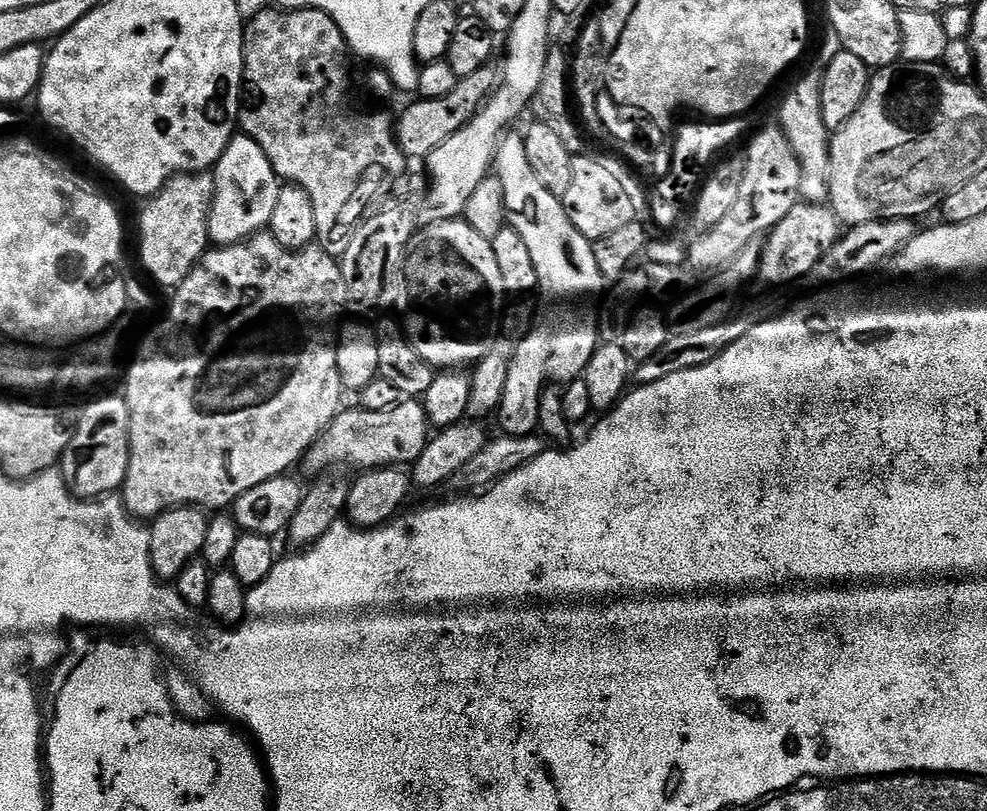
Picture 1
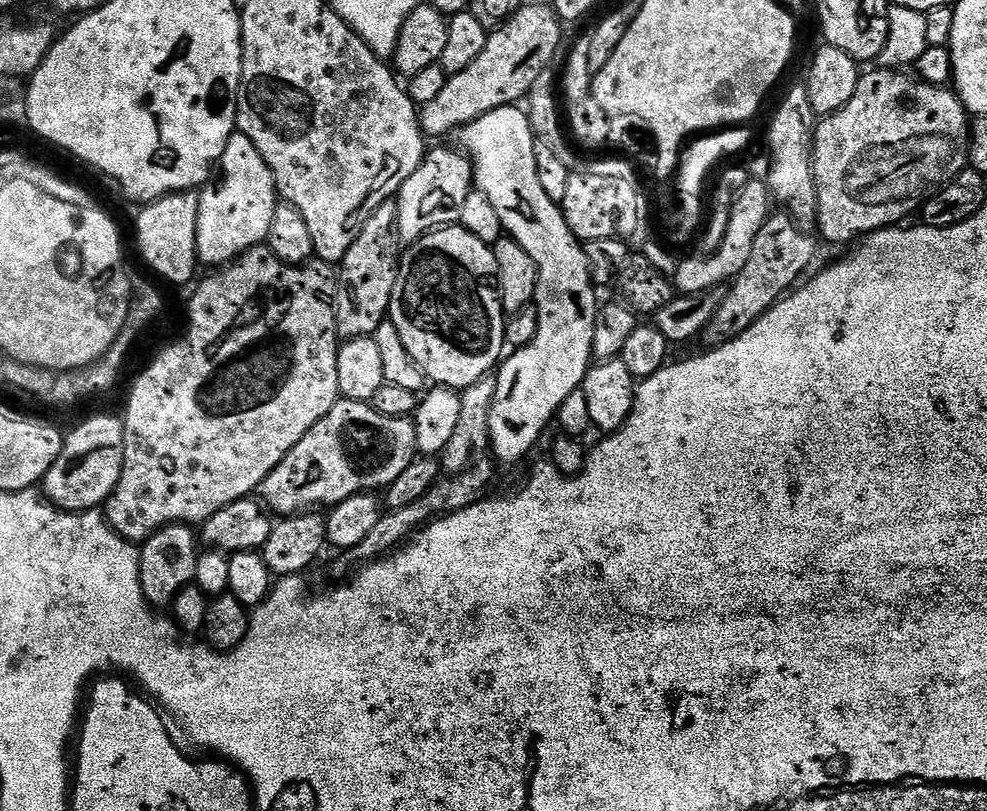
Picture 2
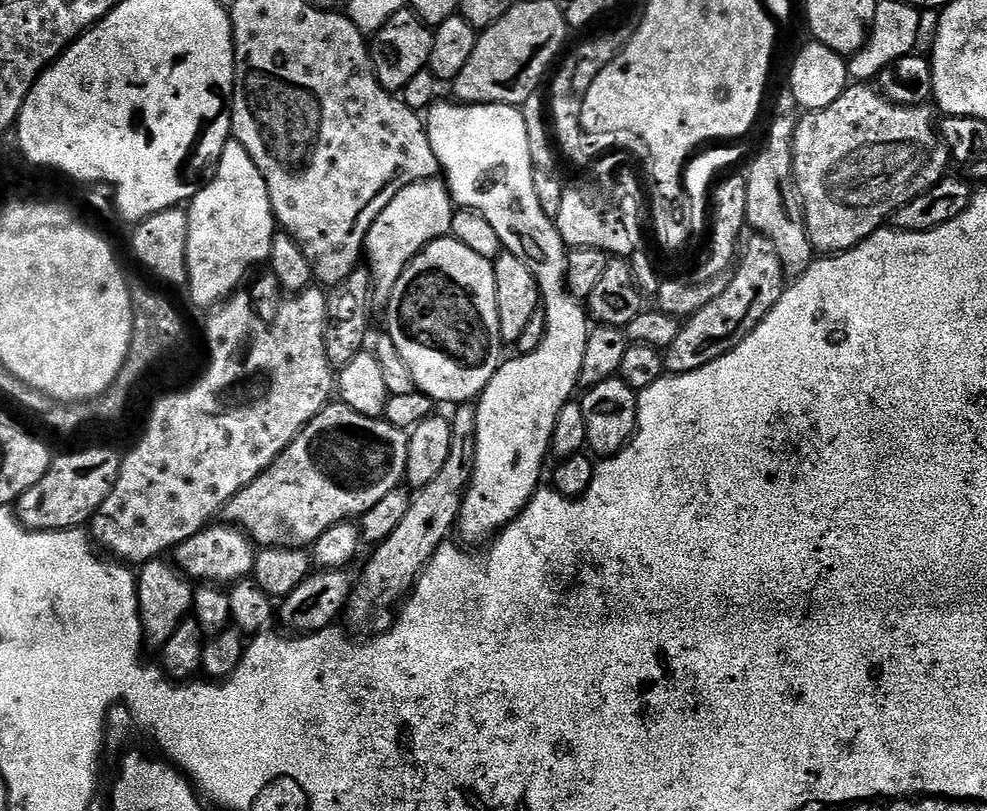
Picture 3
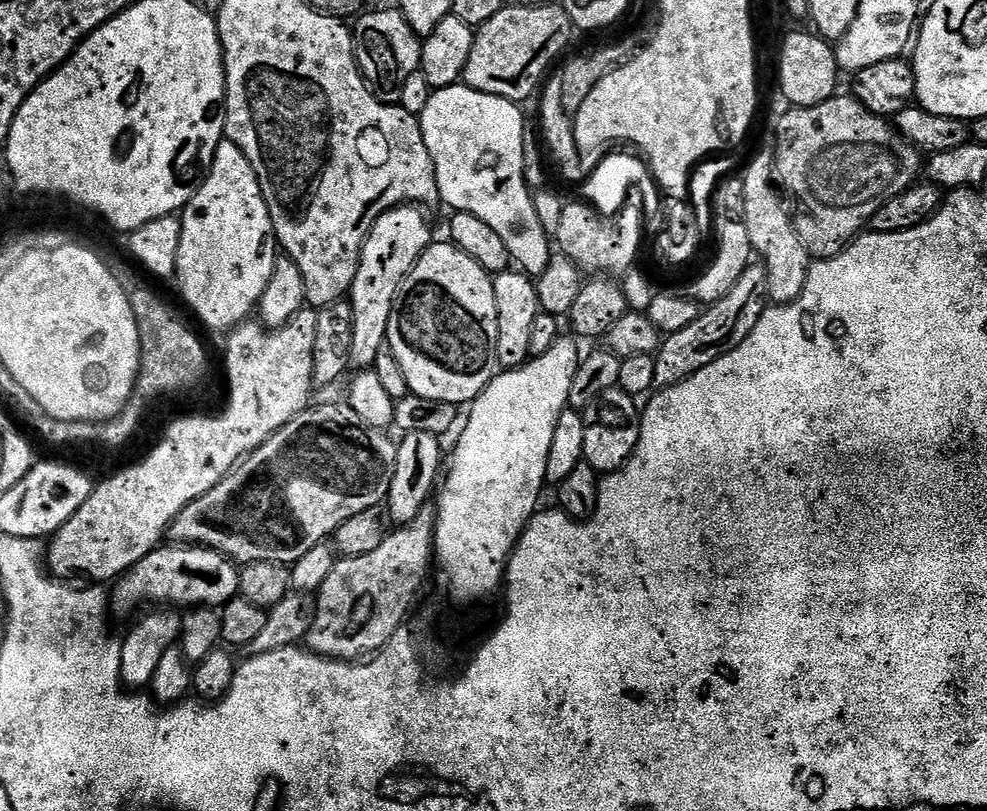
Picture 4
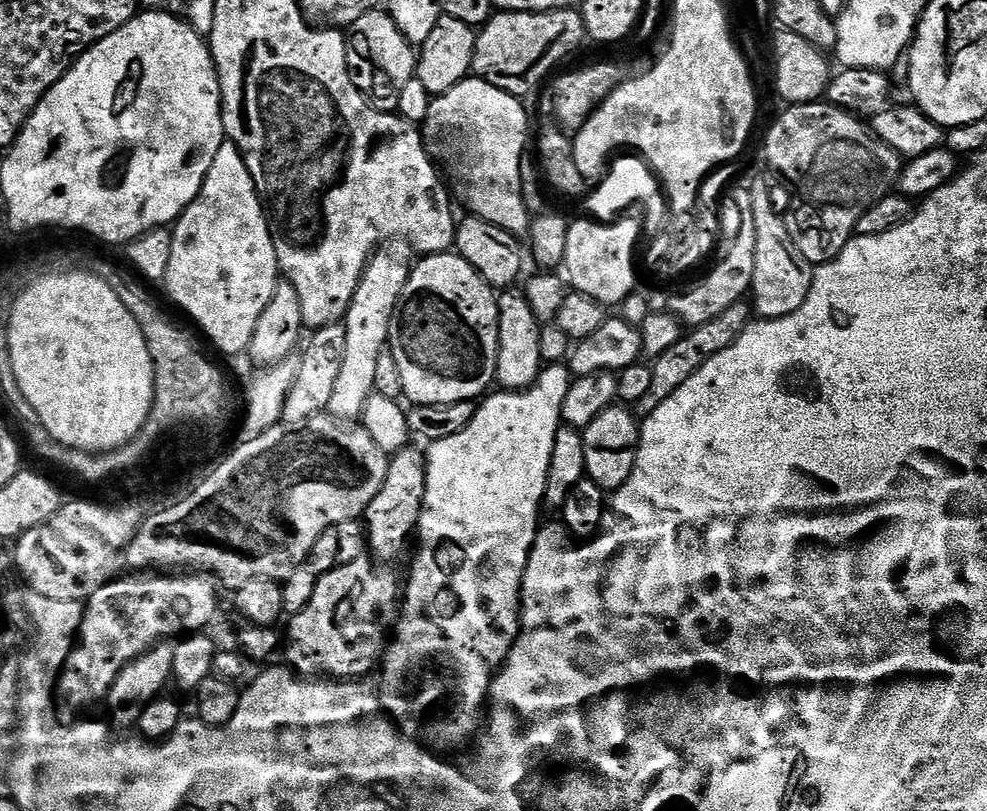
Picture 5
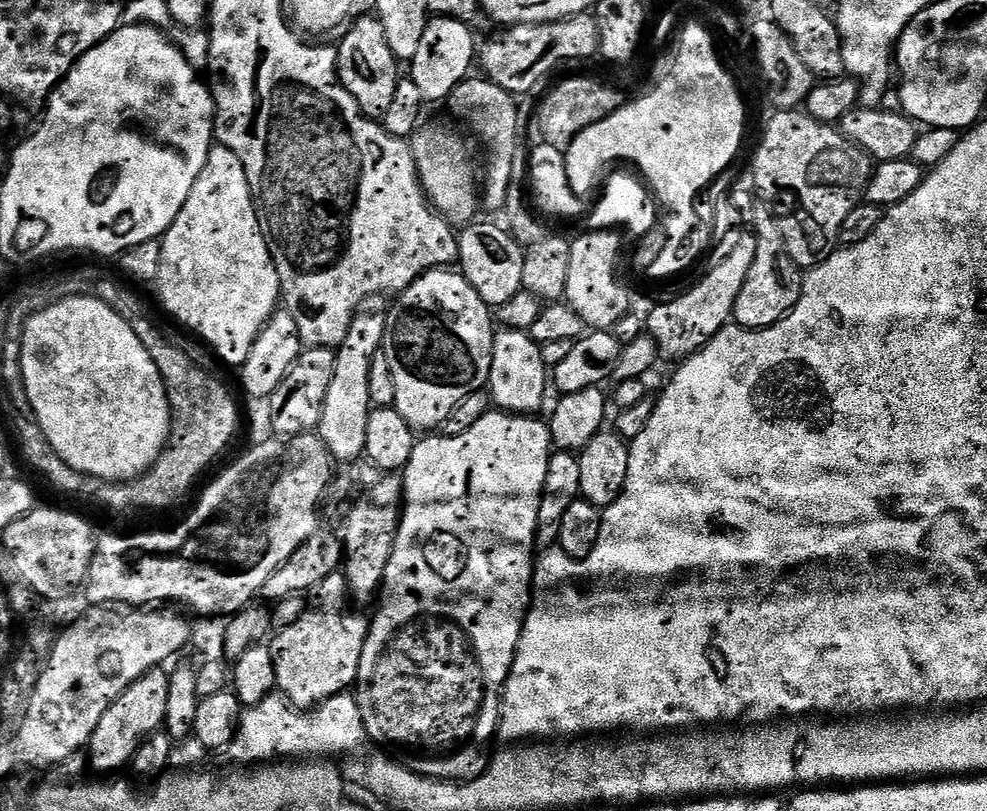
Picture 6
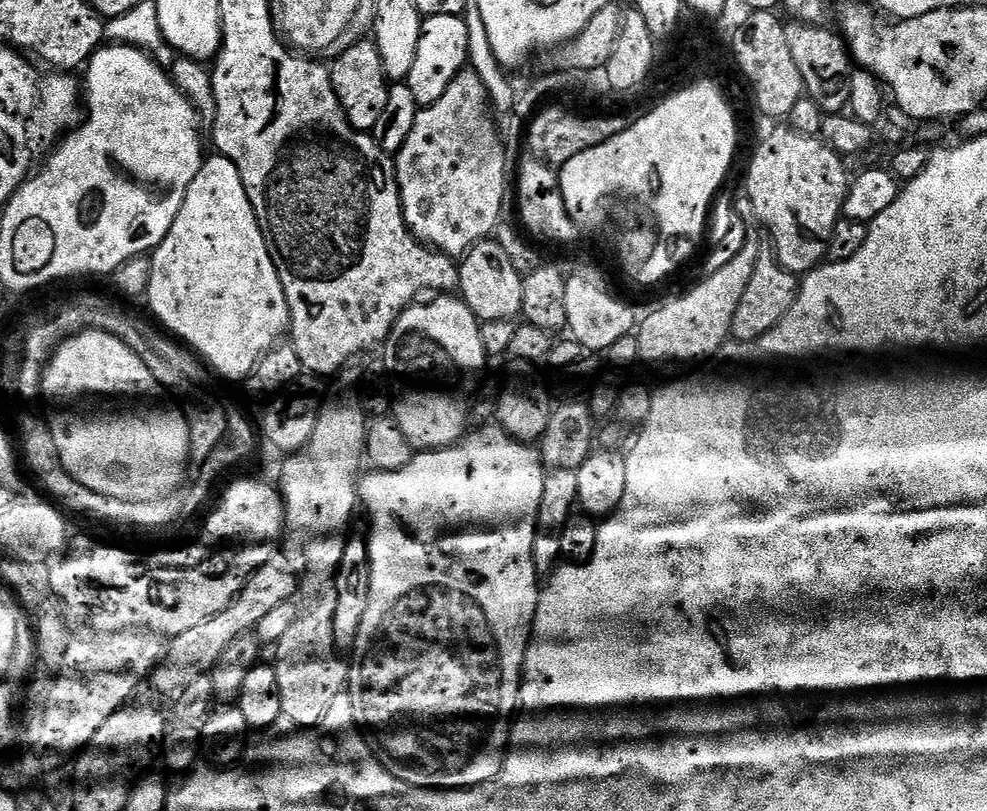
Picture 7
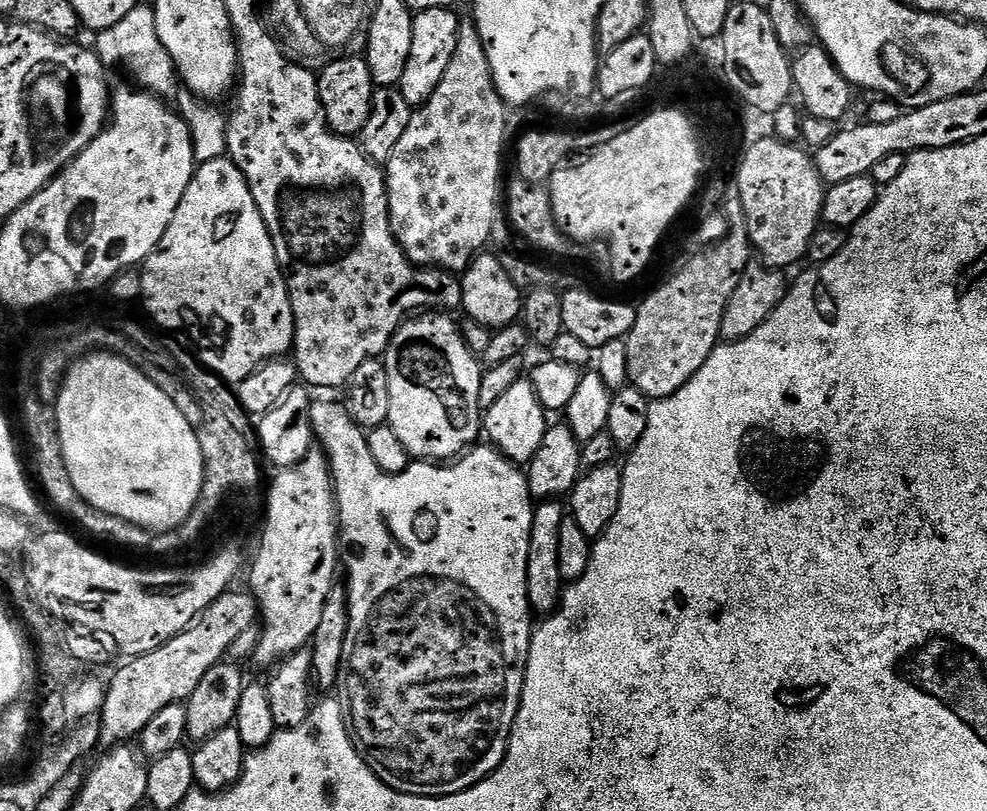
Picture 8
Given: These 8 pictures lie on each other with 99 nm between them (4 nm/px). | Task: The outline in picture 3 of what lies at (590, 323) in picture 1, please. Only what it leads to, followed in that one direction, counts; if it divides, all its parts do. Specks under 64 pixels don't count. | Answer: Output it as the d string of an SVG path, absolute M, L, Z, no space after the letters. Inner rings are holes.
M437 102L426 112L430 146L434 150L434 158L438 158L440 163L442 179L460 208L480 212L482 218L494 226L503 251L522 258L522 262L530 266L540 287L542 315L546 322L546 334L538 350L525 356L513 355L513 360L505 359L494 378L490 378L480 393L475 405L476 439L472 454L472 475L464 494L464 504L460 507L458 532L468 540L487 541L516 519L541 487L540 471L544 468L544 459L550 456L554 422L558 422L562 406L570 403L573 399L572 391L577 391L580 383L582 354L586 354L590 317L585 305L568 290L569 249L558 234L553 217L544 213L538 203L538 194L534 194L530 141L526 139L526 122L519 107L510 104L451 103Z

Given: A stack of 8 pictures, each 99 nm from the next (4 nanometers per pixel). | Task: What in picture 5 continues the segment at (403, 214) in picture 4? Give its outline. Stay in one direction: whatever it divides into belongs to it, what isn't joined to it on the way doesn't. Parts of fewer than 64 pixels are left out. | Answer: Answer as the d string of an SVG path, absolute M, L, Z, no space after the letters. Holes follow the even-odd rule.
M389 242L377 248L364 267L358 290L354 290L354 298L342 321L346 330L346 354L328 407L328 412L339 420L359 421L364 415L366 402L376 391L378 358L386 350L394 306L398 306L398 298L402 298L402 290L413 267L414 253L403 242Z

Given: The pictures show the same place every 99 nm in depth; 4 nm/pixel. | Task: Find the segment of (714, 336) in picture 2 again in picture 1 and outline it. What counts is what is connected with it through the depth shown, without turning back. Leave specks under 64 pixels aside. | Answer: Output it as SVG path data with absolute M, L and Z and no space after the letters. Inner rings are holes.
M797 202L794 210L790 210L790 214L782 218L782 222L773 226L763 241L759 279L764 279L768 284L776 284L772 286L783 286L791 284L794 280L800 280L802 274L810 274L810 270L818 266L818 262L841 235L840 219L828 204Z

